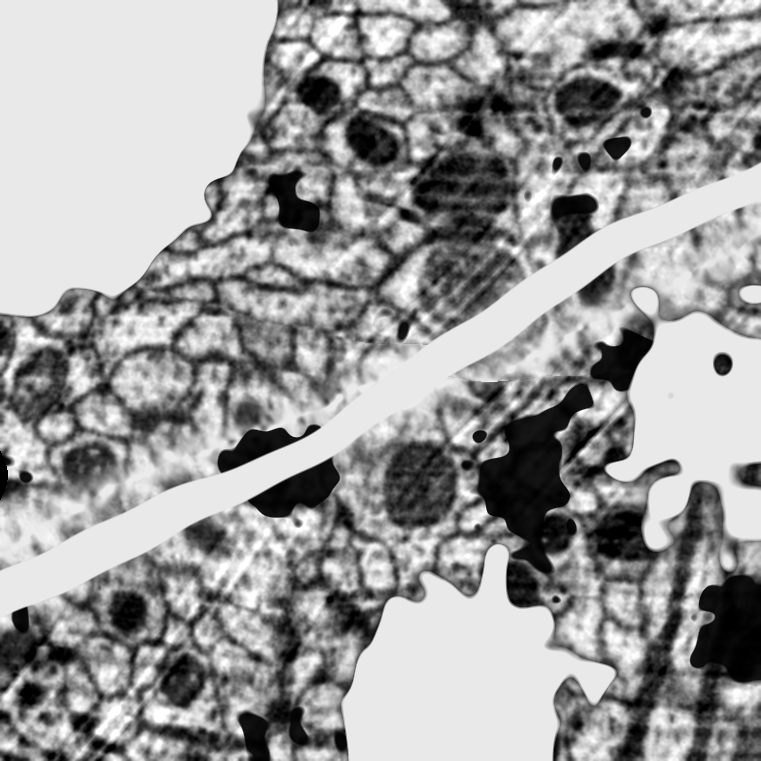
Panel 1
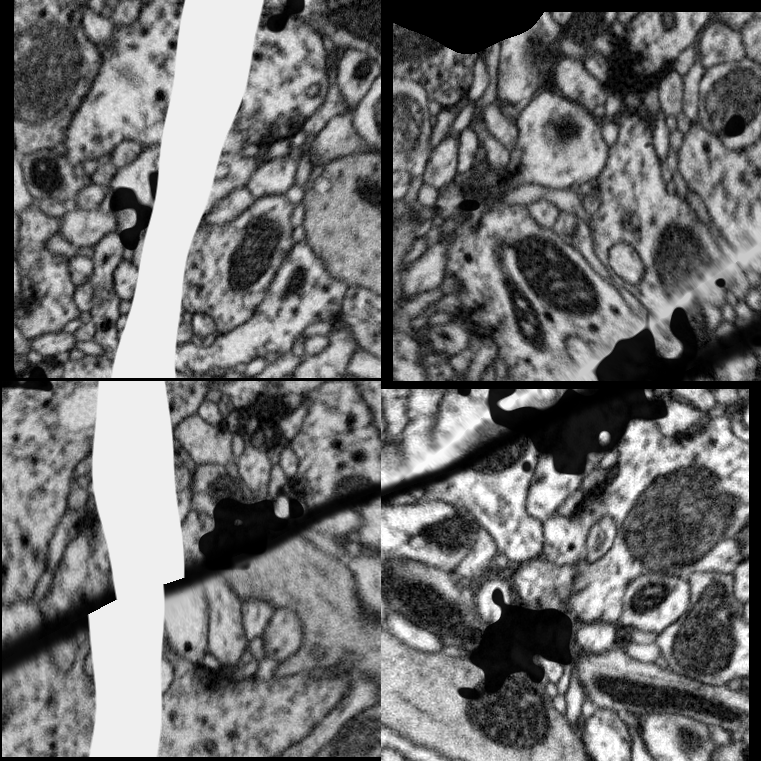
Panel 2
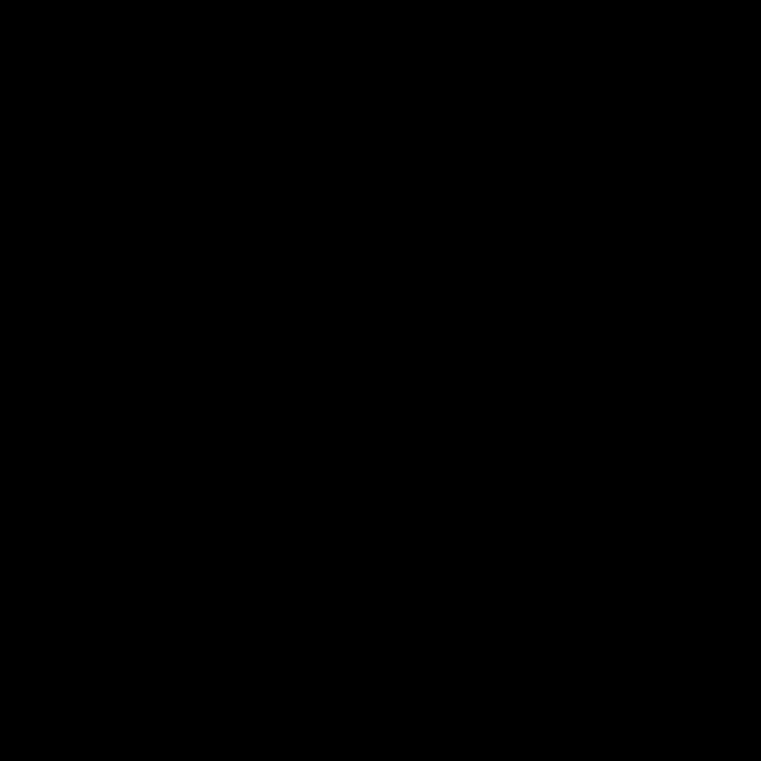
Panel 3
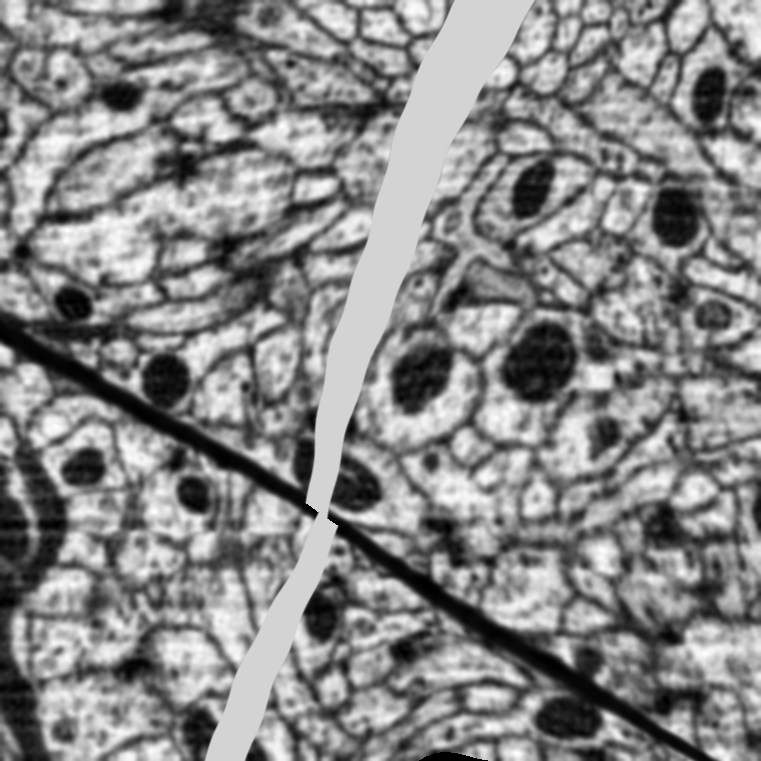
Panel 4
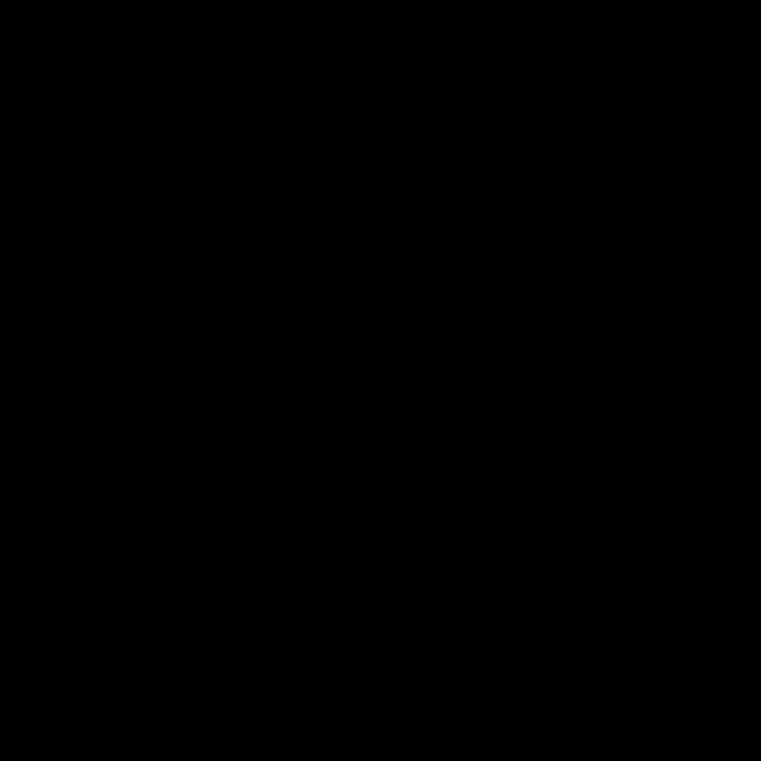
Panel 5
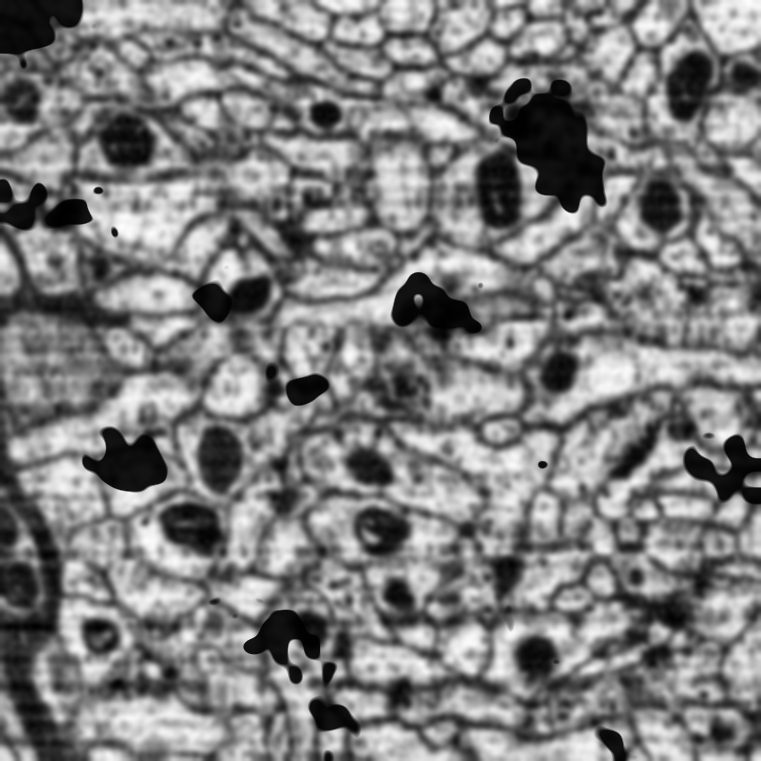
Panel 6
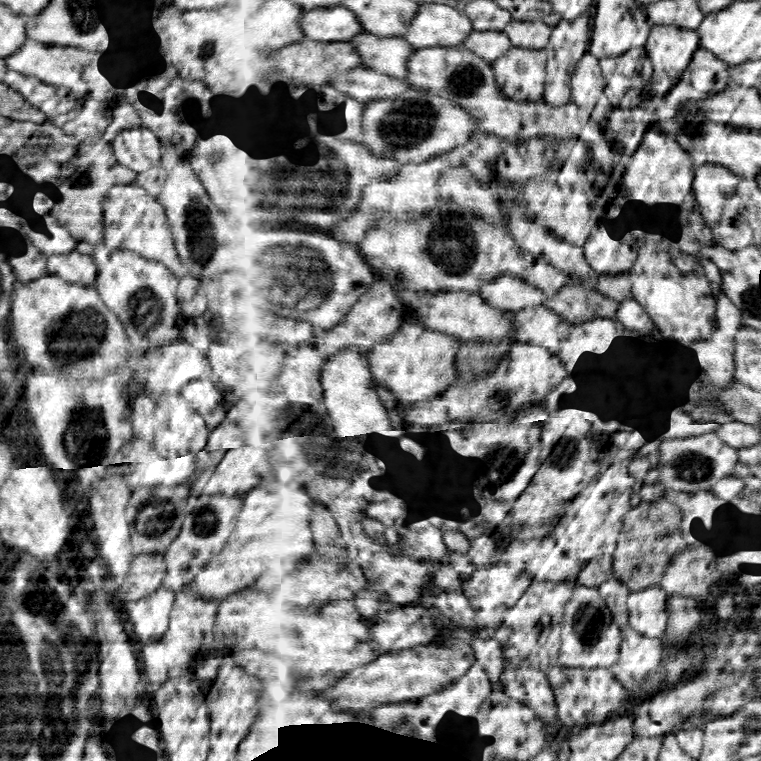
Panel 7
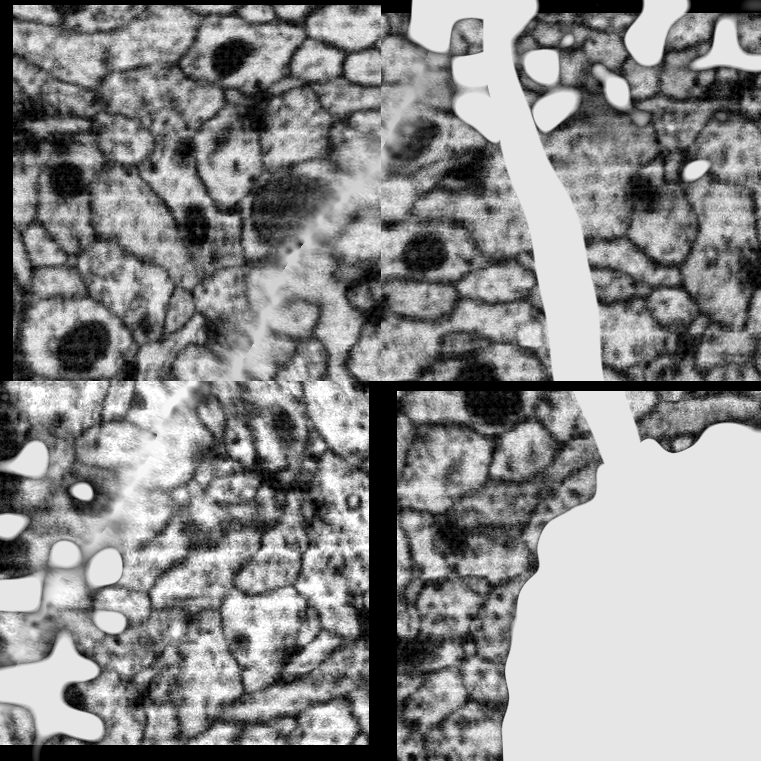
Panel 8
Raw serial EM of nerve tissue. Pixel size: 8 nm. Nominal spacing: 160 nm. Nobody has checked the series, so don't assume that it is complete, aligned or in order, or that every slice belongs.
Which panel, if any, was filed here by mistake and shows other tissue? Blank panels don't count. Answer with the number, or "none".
2

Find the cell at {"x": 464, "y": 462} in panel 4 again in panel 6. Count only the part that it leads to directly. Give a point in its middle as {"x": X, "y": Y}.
{"x": 500, "y": 431}

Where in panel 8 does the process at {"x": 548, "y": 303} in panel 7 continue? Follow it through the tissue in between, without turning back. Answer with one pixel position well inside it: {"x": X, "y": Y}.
{"x": 601, "y": 284}

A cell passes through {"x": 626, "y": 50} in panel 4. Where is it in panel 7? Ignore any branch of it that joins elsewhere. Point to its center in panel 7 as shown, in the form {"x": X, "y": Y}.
{"x": 588, "y": 88}

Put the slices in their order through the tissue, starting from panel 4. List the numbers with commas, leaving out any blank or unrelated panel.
4, 6, 8, 7, 1

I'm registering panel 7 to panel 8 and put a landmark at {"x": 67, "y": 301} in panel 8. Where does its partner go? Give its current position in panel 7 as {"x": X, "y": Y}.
{"x": 64, "y": 277}

